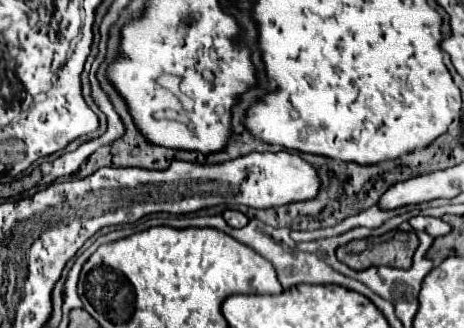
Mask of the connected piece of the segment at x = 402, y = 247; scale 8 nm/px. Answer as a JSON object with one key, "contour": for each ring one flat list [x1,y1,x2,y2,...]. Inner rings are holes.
{"contour":[[390,231,380,237,354,239,336,249,338,261,360,271,372,265,390,265,398,269,410,269,412,255,418,247,418,237,414,231]]}

